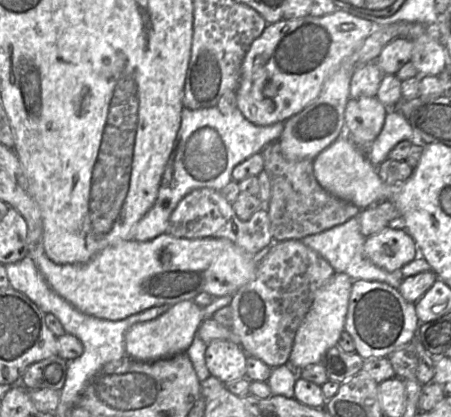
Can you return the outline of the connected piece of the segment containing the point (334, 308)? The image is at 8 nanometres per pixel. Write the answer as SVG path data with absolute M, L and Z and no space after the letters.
M335 273L316 291L313 303L295 335L289 357L289 365L294 370L320 363L325 352L338 343L344 331L353 281L346 273Z

